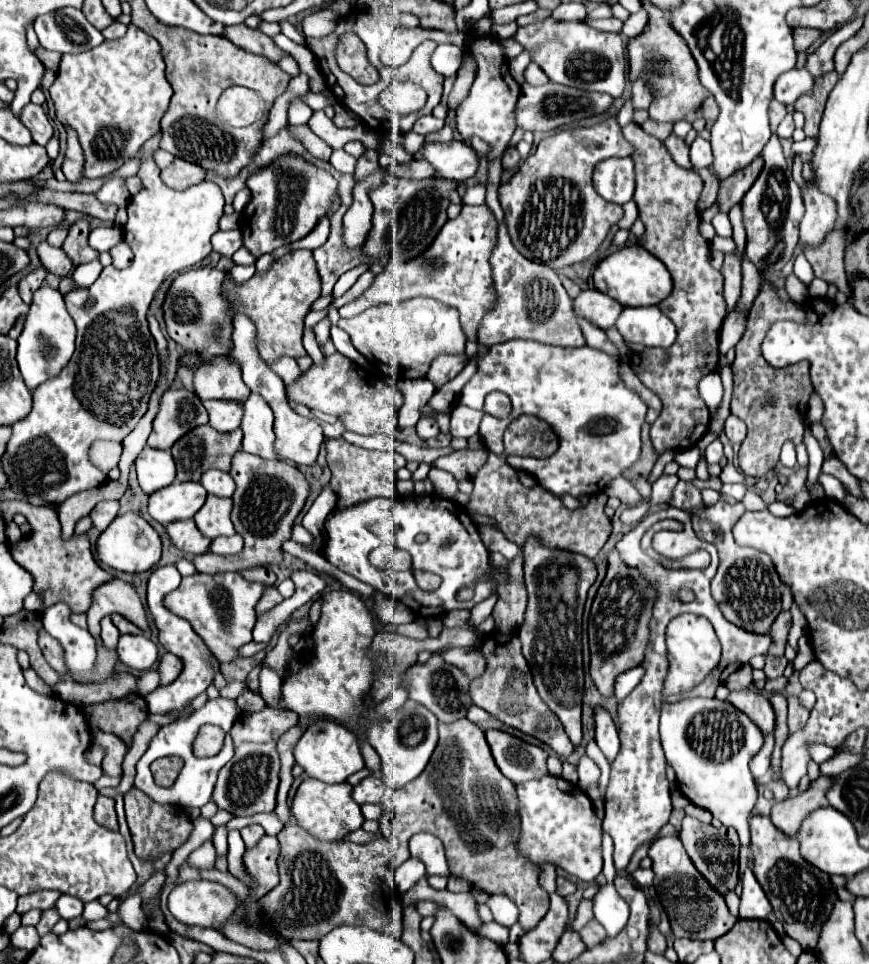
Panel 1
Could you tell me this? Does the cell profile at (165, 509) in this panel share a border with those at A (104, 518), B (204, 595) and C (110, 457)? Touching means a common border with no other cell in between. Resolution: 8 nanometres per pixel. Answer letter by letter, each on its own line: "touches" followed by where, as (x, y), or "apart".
A: apart
B: apart
C: apart

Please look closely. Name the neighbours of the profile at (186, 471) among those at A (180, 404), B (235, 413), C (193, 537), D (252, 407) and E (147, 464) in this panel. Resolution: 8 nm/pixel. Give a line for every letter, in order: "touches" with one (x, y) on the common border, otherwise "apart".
A: touches (186, 433)
B: touches (220, 431)
C: apart
D: touches (240, 437)
E: touches (175, 464)

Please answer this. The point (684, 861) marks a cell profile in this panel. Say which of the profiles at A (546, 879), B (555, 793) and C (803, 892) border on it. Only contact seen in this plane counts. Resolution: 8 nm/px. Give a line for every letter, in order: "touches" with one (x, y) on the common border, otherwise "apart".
A: apart
B: apart
C: apart

